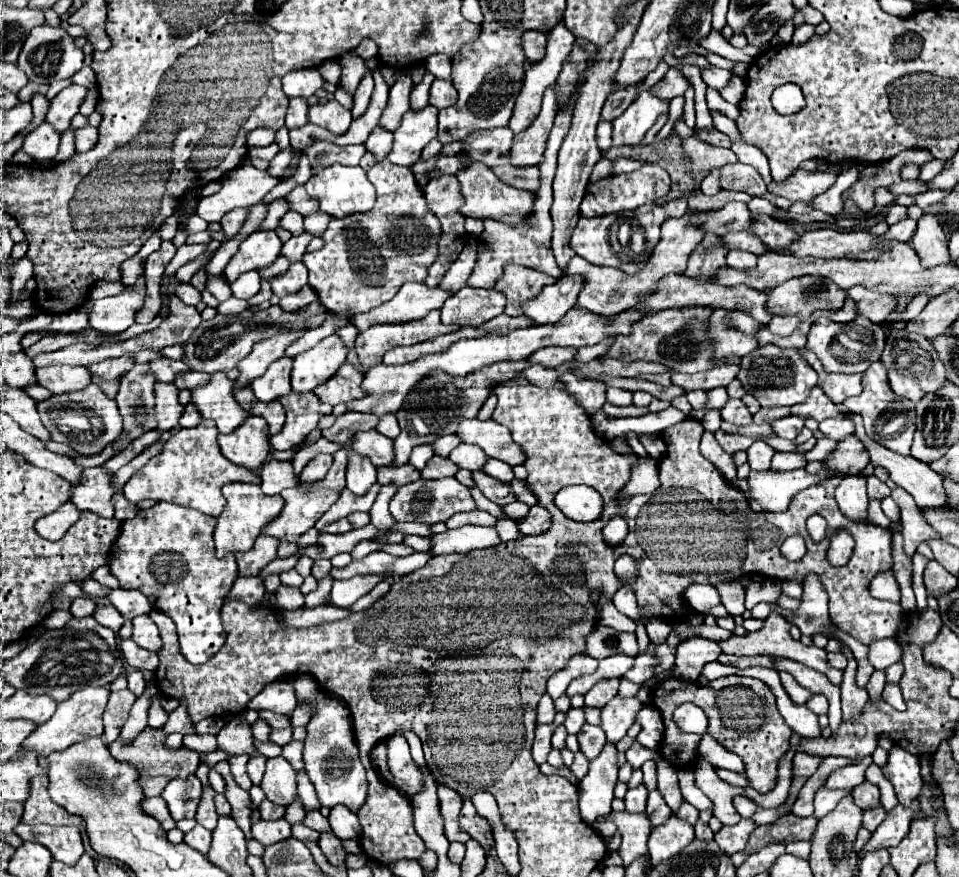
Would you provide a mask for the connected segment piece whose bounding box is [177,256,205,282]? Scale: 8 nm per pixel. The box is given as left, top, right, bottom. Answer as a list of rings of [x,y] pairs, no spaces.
[[[199,256],[197,260],[193,260],[193,262],[185,264],[185,266],[181,266],[181,268],[177,270],[177,280],[181,280],[181,282],[189,282],[191,276],[193,276],[203,264],[205,264],[205,256]]]

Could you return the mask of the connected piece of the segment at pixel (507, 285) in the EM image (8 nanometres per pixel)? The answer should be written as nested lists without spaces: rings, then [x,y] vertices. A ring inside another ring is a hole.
[[[507,264],[503,268],[503,276],[495,284],[495,288],[507,296],[505,314],[521,316],[521,308],[519,308],[521,302],[537,296],[537,292],[541,292],[543,286],[553,284],[553,282],[555,282],[553,276],[547,276],[533,268]]]

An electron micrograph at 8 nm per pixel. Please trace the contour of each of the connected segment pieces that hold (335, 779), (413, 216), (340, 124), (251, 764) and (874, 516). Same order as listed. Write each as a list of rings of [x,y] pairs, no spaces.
[[[321,692],[317,696],[317,716],[313,716],[307,724],[307,740],[303,750],[305,770],[309,780],[313,782],[321,806],[335,808],[337,804],[345,804],[351,812],[357,812],[367,800],[367,778],[365,768],[359,760],[357,744],[353,740],[353,724],[349,716],[349,708],[345,702]]]
[[[383,160],[367,171],[367,177],[377,191],[373,210],[345,218],[331,218],[327,230],[321,234],[325,242],[323,248],[317,252],[307,252],[303,256],[303,264],[309,268],[309,286],[317,292],[319,302],[329,312],[341,314],[345,318],[353,318],[357,312],[367,312],[369,308],[391,300],[399,292],[401,284],[409,280],[423,282],[427,276],[427,268],[437,256],[437,240],[441,234],[439,220],[427,208],[423,192],[419,190],[411,168]]]
[[[329,100],[325,106],[315,104],[309,108],[309,122],[327,128],[335,136],[345,134],[349,130],[351,120],[353,120],[351,112],[347,108],[343,108],[337,100]]]
[[[257,754],[257,756],[251,757],[247,764],[247,773],[254,785],[261,784],[261,778],[263,778],[263,772],[265,772],[265,762],[267,762],[267,758]]]
[[[871,500],[867,512],[869,512],[869,518],[867,518],[867,520],[869,520],[871,524],[883,526],[883,528],[889,528],[889,526],[891,526],[891,520],[883,514],[883,510],[881,510],[881,502],[879,502],[879,500]]]

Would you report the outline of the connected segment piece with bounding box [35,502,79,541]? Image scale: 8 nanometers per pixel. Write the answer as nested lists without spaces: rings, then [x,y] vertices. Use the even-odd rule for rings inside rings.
[[[65,502],[57,512],[40,518],[35,523],[35,530],[47,540],[57,541],[64,536],[67,528],[71,528],[73,522],[77,522],[77,518],[79,518],[79,512],[73,508],[73,504]]]

